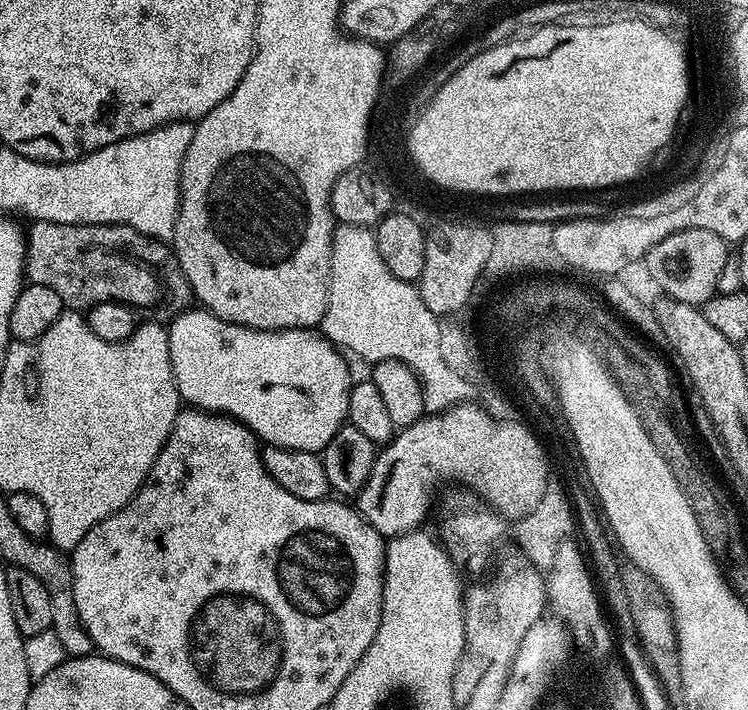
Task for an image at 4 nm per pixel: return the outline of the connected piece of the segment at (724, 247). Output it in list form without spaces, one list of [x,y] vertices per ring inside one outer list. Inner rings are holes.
[[[691,228],[678,234],[670,234],[670,238],[662,238],[662,242],[658,242],[648,251],[646,265],[648,264],[653,282],[661,288],[664,296],[678,302],[702,306],[717,295],[718,280],[730,257],[728,248],[729,241],[718,238],[718,234],[710,234],[710,230]]]

